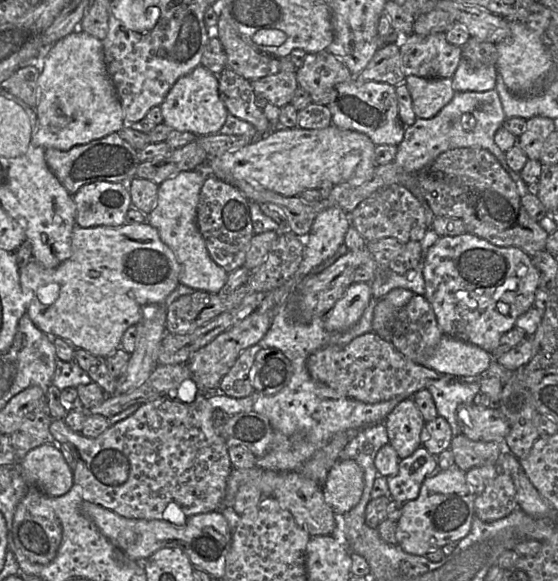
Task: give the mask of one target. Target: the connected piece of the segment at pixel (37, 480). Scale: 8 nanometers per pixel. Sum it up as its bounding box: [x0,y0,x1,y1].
[20,443,74,496]

